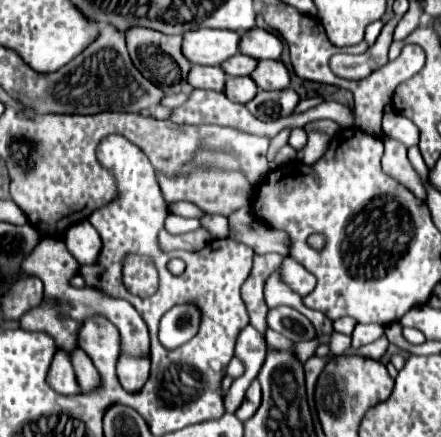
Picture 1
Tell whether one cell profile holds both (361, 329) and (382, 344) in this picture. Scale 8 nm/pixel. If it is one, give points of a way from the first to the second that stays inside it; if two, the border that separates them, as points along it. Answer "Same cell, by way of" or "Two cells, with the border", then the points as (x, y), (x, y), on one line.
Two cells, with the border (351, 349), (358, 349), (360, 346), (365, 346), (366, 344), (374, 343), (376, 342), (376, 340), (379, 340), (381, 337), (384, 337), (385, 335)

